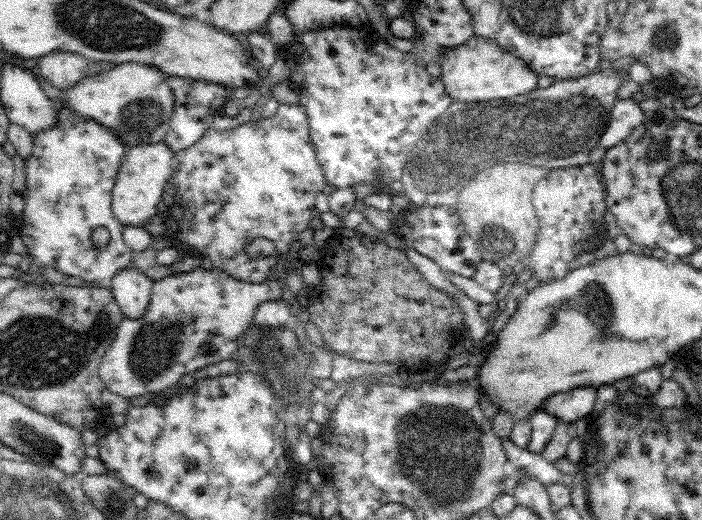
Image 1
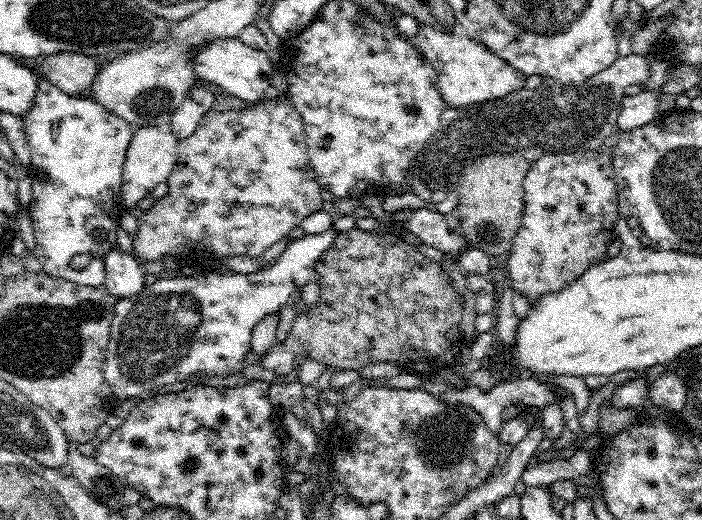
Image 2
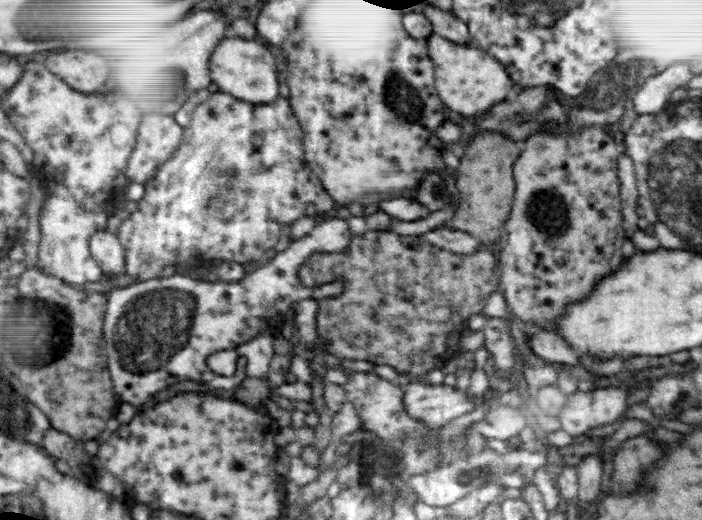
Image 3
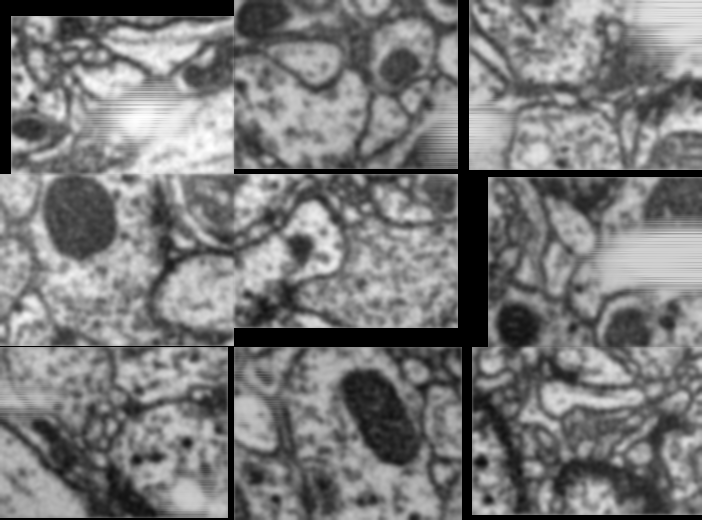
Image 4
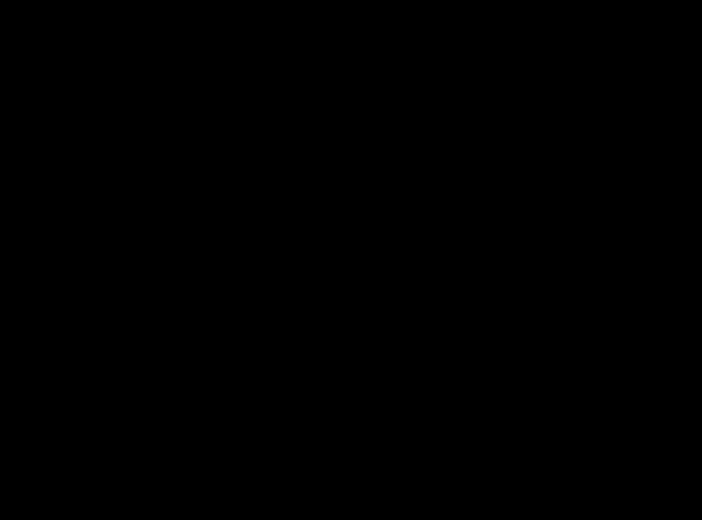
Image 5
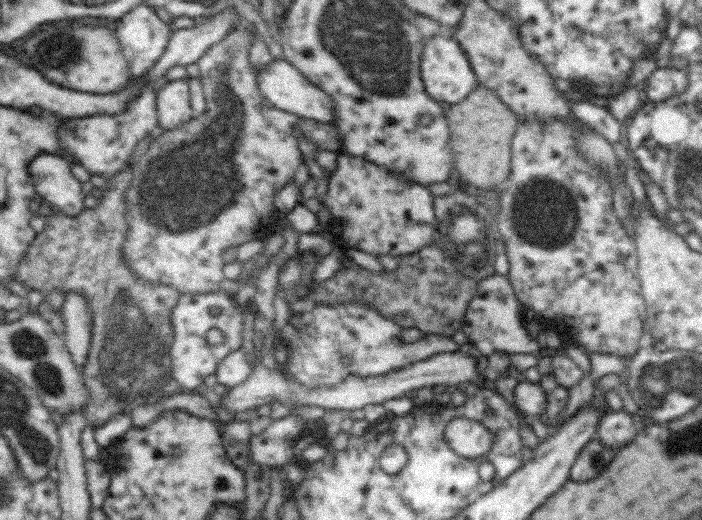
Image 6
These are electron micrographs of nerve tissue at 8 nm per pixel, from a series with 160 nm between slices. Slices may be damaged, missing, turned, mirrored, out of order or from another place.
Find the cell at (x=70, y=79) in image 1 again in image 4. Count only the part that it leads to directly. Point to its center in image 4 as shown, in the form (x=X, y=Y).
(x=317, y=62)

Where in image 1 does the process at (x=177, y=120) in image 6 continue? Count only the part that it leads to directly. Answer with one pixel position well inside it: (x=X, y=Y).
(x=146, y=170)

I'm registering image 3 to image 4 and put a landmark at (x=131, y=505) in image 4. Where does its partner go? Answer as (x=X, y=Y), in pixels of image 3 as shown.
(x=137, y=508)

